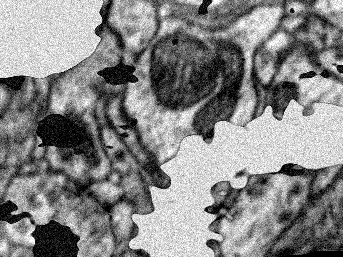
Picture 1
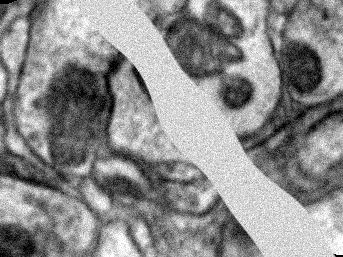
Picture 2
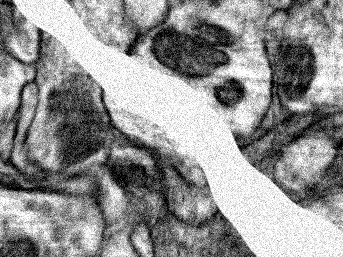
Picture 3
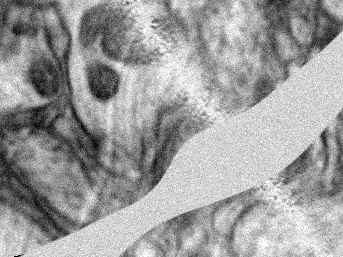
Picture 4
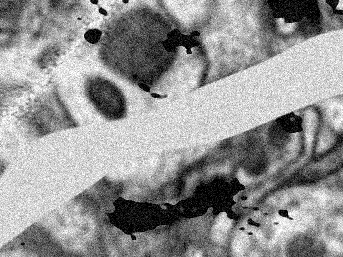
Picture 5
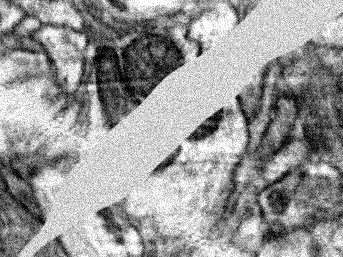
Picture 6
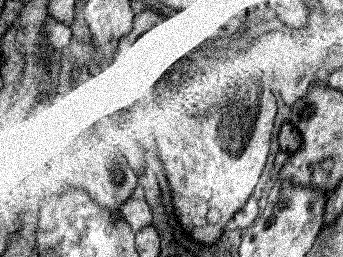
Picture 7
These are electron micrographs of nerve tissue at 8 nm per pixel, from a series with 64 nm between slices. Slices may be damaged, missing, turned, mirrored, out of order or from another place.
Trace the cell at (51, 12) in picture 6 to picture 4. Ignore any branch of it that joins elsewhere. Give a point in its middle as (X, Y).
(123, 53)

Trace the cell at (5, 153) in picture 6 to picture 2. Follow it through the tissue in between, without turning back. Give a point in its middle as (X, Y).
(323, 57)

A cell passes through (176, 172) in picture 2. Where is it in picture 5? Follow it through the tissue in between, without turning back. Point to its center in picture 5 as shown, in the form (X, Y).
(134, 195)

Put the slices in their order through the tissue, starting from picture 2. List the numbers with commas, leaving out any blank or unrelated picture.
2, 3, 5, 4, 1, 7, 6

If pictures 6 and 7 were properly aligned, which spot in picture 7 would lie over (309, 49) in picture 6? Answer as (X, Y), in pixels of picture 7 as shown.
(46, 9)

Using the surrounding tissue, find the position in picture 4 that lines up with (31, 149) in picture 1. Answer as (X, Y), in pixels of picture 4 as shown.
(336, 185)

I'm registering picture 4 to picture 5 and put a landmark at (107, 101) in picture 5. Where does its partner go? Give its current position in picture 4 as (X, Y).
(104, 85)

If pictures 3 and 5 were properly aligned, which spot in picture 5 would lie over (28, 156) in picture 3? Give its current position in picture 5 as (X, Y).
(295, 155)

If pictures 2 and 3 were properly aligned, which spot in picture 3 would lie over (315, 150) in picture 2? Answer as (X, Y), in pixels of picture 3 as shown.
(300, 157)

